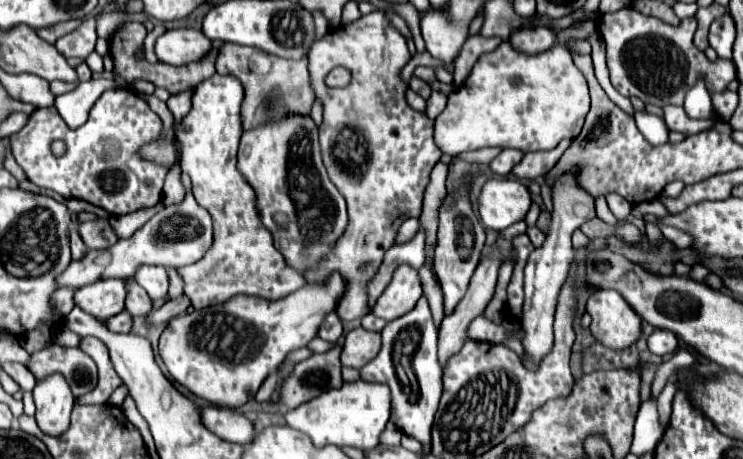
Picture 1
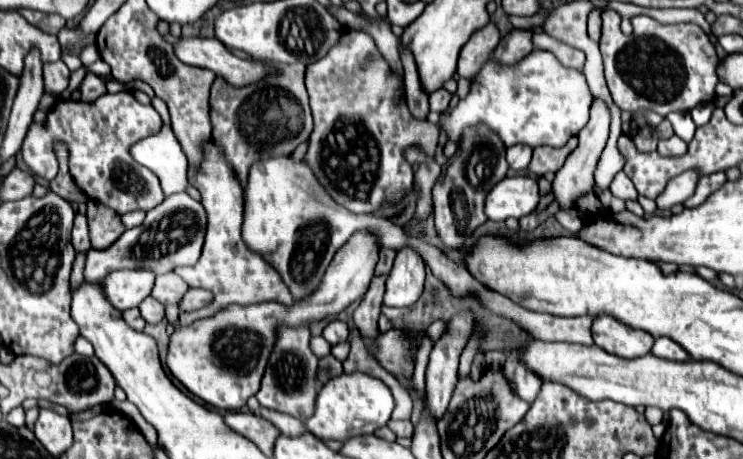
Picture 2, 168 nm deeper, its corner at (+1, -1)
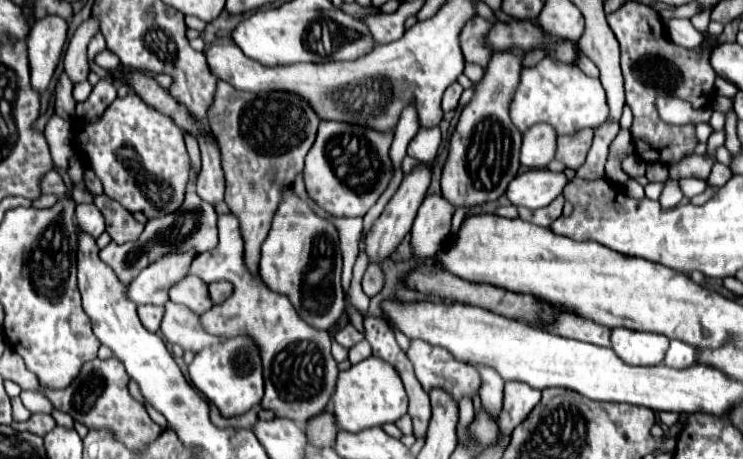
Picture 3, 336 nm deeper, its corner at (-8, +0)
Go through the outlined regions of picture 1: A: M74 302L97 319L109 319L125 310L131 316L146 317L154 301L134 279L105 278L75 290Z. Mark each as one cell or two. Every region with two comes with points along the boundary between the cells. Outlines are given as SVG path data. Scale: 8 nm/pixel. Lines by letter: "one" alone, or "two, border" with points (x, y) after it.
A: two, border (127, 280), (124, 301), (125, 309)

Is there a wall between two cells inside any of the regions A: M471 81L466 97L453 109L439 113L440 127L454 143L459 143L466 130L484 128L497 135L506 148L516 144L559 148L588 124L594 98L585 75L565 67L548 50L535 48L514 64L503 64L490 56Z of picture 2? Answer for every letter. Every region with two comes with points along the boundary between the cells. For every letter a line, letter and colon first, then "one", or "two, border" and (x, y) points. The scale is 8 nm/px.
A: one

